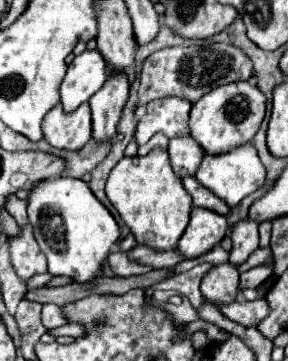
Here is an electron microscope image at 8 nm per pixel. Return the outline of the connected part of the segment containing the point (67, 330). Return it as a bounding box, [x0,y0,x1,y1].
[51,324,83,338]

